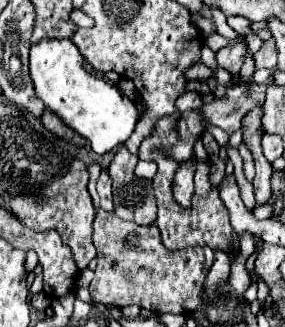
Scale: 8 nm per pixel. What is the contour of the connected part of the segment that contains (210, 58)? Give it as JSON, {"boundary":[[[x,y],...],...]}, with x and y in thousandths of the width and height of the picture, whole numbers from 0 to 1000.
{"boundary":[[[719,131],[705,150],[705,187],[716,190],[716,196],[733,208],[740,208],[751,226],[758,226],[765,211],[758,162],[747,159]]]}

